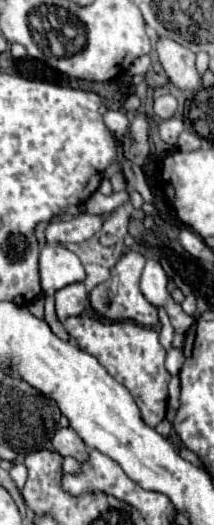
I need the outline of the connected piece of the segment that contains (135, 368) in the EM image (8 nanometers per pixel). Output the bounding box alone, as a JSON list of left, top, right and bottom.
[64,317,170,427]

